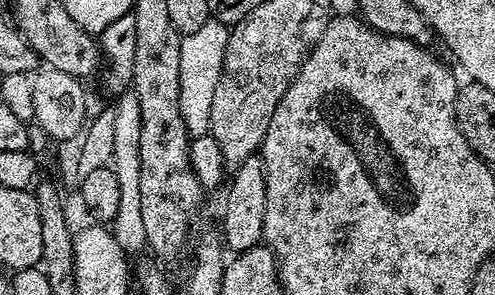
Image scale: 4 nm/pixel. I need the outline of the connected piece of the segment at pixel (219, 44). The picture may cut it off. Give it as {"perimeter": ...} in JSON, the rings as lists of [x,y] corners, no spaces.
{"perimeter":[[[209,19],[200,30],[185,33],[180,46],[180,114],[186,123],[186,131],[194,136],[205,136],[210,131],[212,97],[216,94],[216,82],[220,82],[224,54],[228,46],[230,28],[216,19]]]}

